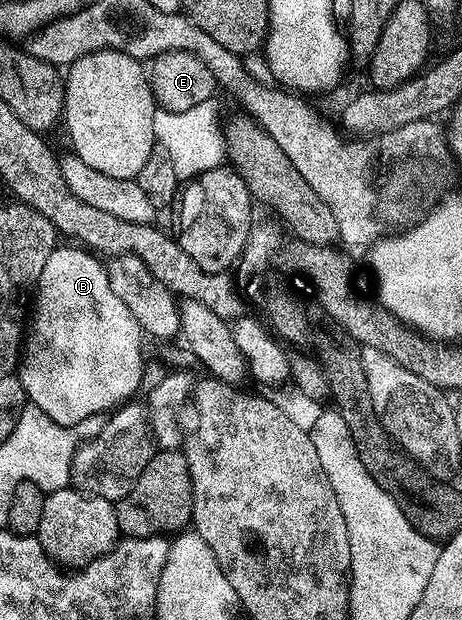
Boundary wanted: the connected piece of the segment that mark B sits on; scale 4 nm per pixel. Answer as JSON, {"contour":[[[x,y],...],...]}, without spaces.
{"contour":[[[55,246],[32,292],[32,314],[16,374],[33,406],[62,427],[78,427],[85,419],[101,416],[101,411],[117,408],[142,387],[144,332],[136,317],[128,313],[128,305],[112,293],[103,260],[81,246],[66,246],[70,247]]]}

